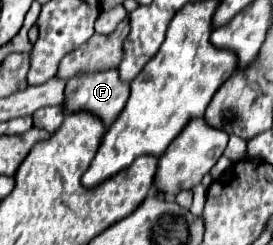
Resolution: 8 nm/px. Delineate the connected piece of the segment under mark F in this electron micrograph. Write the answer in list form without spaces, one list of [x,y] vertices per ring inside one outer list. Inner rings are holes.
[[[100,70],[76,74],[66,84],[66,112],[90,110],[104,120],[106,128],[124,110],[130,96],[130,84],[120,80],[118,70]]]

